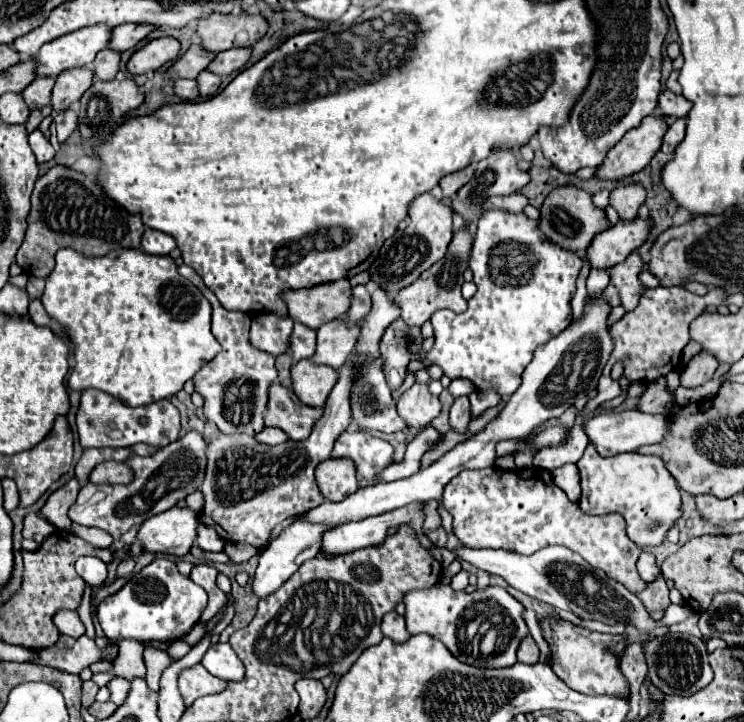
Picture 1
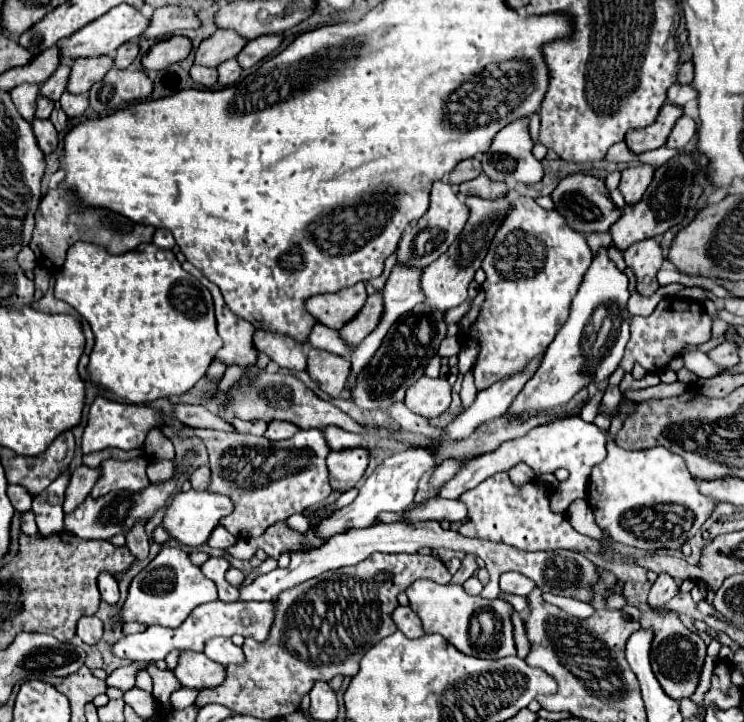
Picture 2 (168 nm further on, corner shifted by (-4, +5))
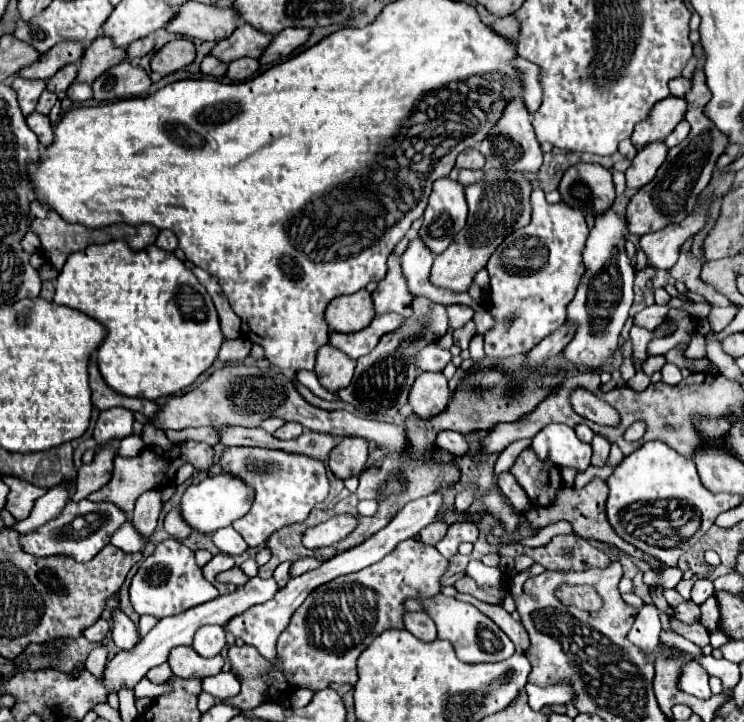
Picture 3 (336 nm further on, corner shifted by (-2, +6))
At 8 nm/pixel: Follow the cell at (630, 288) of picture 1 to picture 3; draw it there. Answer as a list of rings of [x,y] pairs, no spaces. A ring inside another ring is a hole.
[[[696,208],[682,224],[646,234],[640,238],[640,250],[648,258],[648,266],[654,270],[668,270],[678,260],[678,250],[686,238],[694,236],[706,222],[704,208]]]

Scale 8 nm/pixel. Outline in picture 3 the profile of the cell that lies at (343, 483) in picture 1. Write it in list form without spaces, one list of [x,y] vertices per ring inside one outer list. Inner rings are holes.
[[[348,436],[344,438],[328,458],[328,466],[336,478],[346,480],[350,476],[360,476],[368,462],[368,442],[364,438]]]

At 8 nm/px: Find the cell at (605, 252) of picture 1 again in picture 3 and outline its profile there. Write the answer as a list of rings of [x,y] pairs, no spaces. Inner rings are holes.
[[[696,70],[694,80],[692,80],[692,90],[684,98],[688,102],[686,120],[690,122],[692,130],[684,142],[680,142],[678,146],[668,150],[668,158],[658,168],[656,178],[652,182],[648,182],[646,186],[642,186],[638,190],[638,194],[634,194],[630,198],[630,202],[626,206],[626,222],[628,222],[630,234],[644,236],[644,234],[662,230],[670,224],[682,222],[690,212],[694,212],[696,198],[708,186],[714,164],[726,148],[726,136],[720,134],[718,128],[714,124],[710,124],[710,120],[706,120],[706,116],[704,116],[704,106],[710,100],[710,90],[704,82],[702,70]]]

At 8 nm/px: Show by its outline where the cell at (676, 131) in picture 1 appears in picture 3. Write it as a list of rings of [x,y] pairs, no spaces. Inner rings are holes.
[[[682,120],[676,128],[674,128],[674,132],[664,140],[664,144],[668,146],[668,148],[672,148],[672,146],[676,146],[676,144],[680,144],[686,136],[688,136],[688,132],[690,132],[690,124],[686,122],[686,120]]]

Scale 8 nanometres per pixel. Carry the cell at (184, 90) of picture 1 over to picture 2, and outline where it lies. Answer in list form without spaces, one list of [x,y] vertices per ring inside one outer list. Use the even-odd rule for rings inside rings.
[[[194,65],[190,69],[190,77],[202,85],[202,87],[214,87],[218,81],[218,71],[210,69],[210,67],[202,67],[202,65]]]

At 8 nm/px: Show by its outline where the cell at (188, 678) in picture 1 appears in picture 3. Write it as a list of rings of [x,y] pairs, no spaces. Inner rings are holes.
[[[178,646],[170,652],[168,664],[178,678],[206,678],[222,672],[224,658],[202,658],[192,646]]]

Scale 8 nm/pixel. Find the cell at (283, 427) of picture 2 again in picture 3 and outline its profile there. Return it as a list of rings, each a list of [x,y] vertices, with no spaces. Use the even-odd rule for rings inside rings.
[[[286,422],[282,428],[278,428],[276,432],[274,432],[274,438],[278,438],[278,440],[294,440],[294,438],[298,438],[300,434],[302,434],[302,426],[300,424],[294,424],[294,422]]]

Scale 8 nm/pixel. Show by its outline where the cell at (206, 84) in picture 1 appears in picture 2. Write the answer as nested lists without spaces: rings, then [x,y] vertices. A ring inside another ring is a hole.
[[[236,59],[224,61],[224,63],[218,67],[218,85],[222,85],[222,87],[230,87],[230,85],[238,83],[242,71],[244,71],[244,69],[238,65]]]

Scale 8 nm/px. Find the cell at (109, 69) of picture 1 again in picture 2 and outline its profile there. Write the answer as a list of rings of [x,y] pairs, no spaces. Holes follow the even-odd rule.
[[[128,41],[124,45],[120,45],[120,49],[116,51],[116,57],[114,57],[114,65],[118,69],[128,69],[132,65],[132,61],[136,59],[140,47],[138,47],[138,41]]]

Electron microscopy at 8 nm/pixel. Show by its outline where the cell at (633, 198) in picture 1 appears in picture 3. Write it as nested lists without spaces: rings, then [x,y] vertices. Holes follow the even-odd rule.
[[[654,142],[638,150],[636,158],[632,160],[630,168],[626,170],[626,186],[638,190],[644,184],[648,184],[654,178],[656,170],[666,160],[666,154],[668,154],[668,148],[664,142]]]

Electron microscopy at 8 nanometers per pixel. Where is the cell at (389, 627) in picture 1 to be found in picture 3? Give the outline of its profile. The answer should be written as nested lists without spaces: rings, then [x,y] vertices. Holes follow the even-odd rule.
[[[406,612],[404,628],[408,632],[412,632],[418,640],[424,640],[424,642],[436,640],[436,626],[434,626],[432,618],[426,616],[424,612]]]

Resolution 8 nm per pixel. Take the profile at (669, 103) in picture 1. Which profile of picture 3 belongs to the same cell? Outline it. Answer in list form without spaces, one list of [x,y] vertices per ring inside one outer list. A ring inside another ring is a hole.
[[[674,78],[674,80],[670,80],[672,96],[682,98],[682,96],[686,96],[690,92],[690,88],[692,88],[692,82],[688,78]]]

